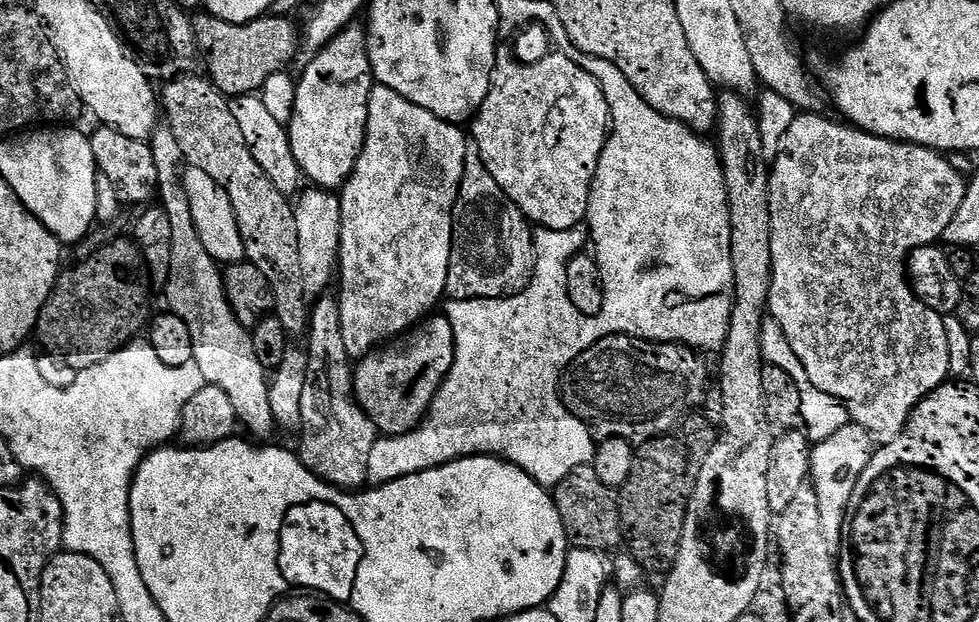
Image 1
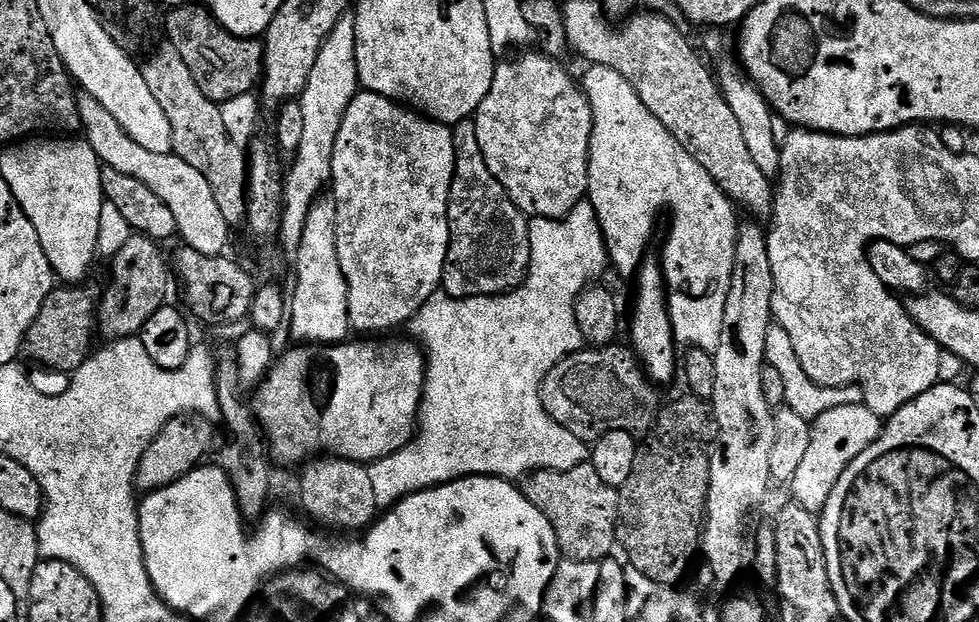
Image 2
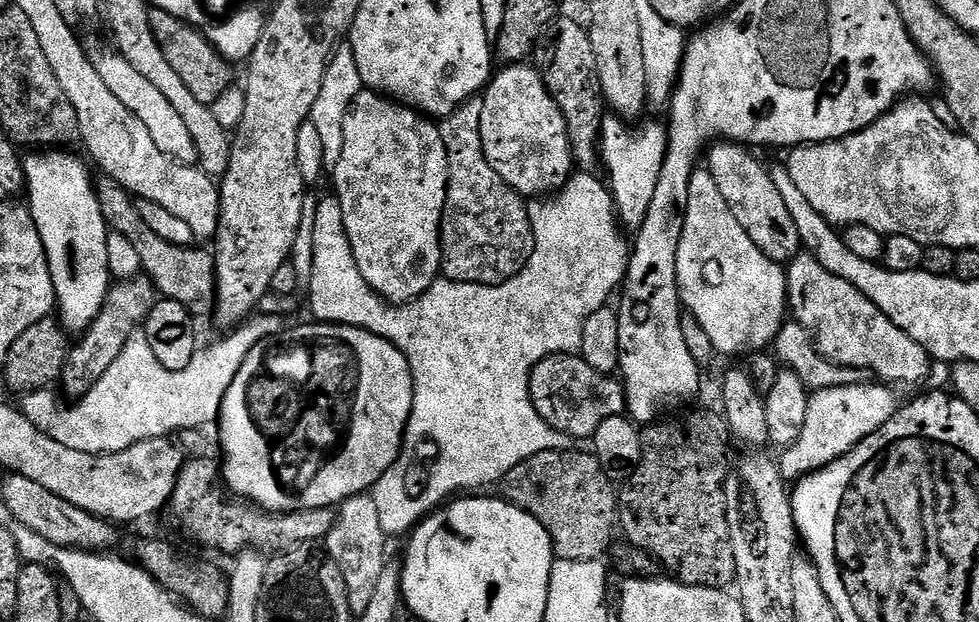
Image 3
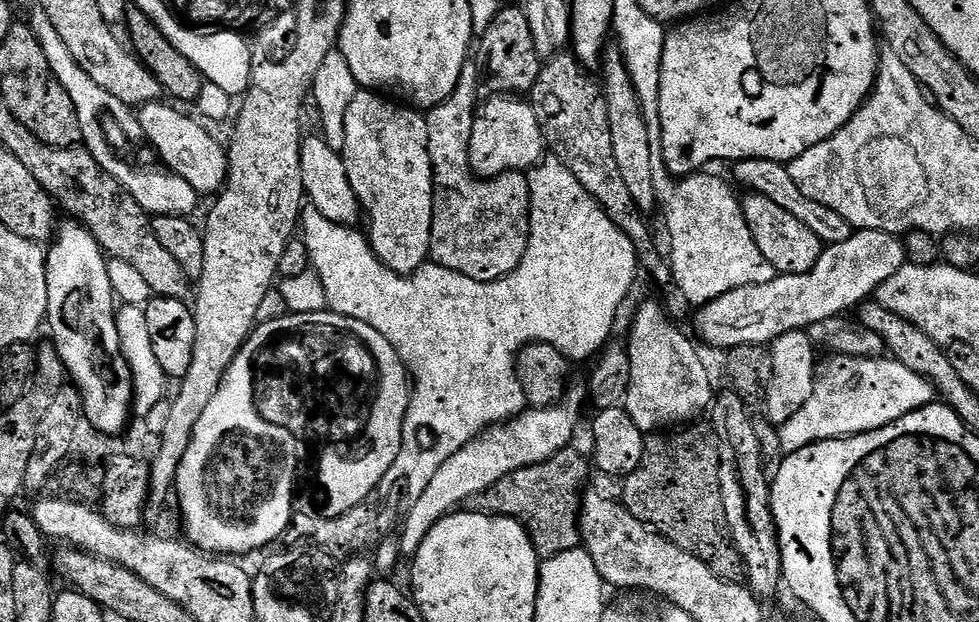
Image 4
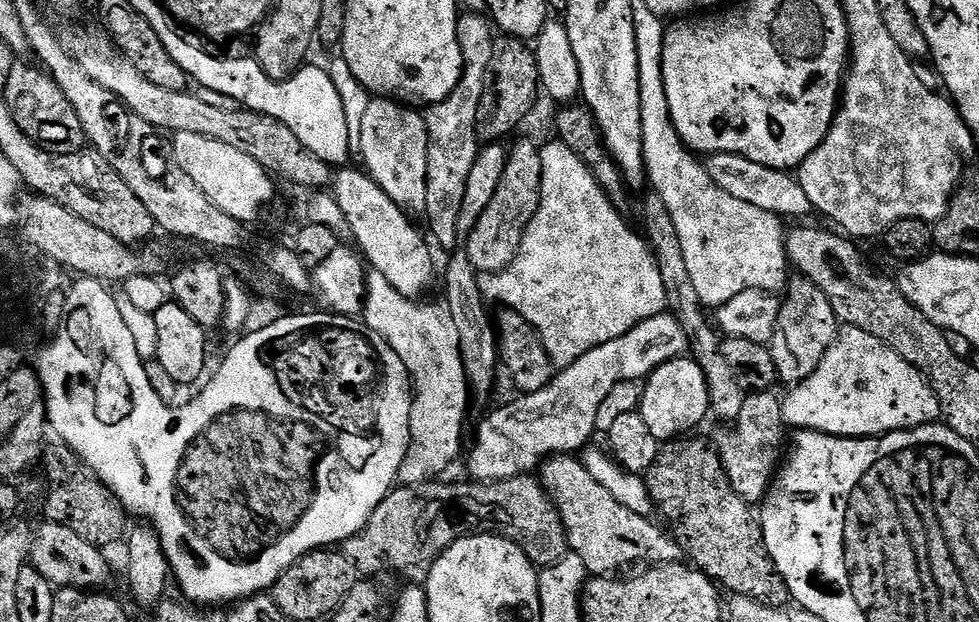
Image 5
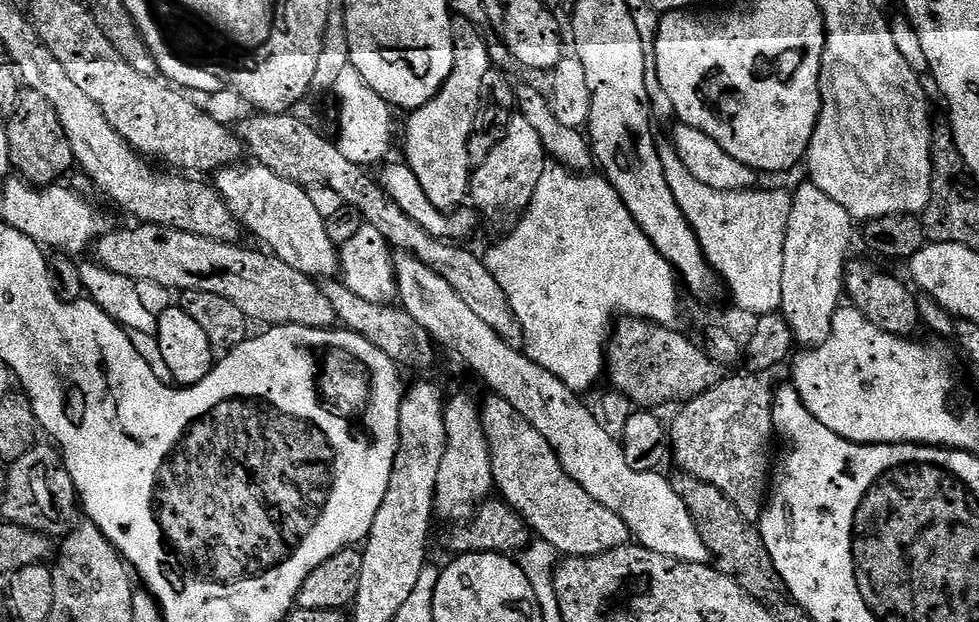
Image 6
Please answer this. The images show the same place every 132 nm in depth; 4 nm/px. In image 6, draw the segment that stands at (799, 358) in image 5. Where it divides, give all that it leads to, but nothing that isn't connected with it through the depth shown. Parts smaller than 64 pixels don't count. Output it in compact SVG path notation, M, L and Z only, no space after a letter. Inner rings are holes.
M805 182L794 188L790 222L786 226L786 246L782 254L780 312L790 326L793 341L801 349L816 348L826 342L830 334L834 314L841 307L845 295L844 274L850 260L848 247L852 244L852 227L852 216L842 210L830 194L818 190L816 184Z

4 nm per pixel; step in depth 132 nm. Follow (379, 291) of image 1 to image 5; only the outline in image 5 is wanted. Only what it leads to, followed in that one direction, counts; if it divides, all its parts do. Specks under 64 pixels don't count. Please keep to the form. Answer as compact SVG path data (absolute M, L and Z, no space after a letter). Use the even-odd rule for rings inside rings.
M376 98L366 110L366 118L358 126L358 156L364 159L363 167L372 180L389 198L409 214L423 213L426 209L428 185L428 127L415 107L387 98Z

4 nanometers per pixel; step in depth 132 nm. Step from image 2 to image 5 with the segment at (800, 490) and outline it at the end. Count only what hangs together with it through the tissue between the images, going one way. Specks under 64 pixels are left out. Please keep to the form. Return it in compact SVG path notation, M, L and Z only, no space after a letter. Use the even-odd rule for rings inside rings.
M841 327L836 340L826 350L818 370L810 374L801 384L795 385L787 397L783 397L784 422L789 429L825 432L827 436L847 436L849 438L871 438L886 432L903 432L905 428L917 428L923 424L935 424L941 419L940 403L934 390L922 373L906 358L894 354L886 342L878 342L866 330Z

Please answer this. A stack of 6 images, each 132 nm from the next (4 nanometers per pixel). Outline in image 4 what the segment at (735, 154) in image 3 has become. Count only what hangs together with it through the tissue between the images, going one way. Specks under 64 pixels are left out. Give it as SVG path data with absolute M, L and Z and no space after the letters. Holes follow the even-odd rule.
M759 194L745 195L742 207L758 250L762 250L762 256L766 258L766 262L770 262L770 266L774 266L777 274L806 274L811 268L815 268L826 245L818 238L818 234L814 234L814 230L810 230L810 226L798 222L794 214L782 210L778 202Z

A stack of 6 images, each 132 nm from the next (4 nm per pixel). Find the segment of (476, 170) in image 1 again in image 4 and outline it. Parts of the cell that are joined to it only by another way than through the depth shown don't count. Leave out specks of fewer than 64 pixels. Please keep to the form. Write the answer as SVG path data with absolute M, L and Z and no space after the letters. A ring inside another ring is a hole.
M469 62L462 70L462 78L458 78L458 86L454 90L454 94L450 94L450 98L446 98L436 108L431 109L427 113L428 121L428 149L430 150L430 158L432 159L432 181L434 183L434 218L432 219L432 251L431 259L435 263L440 264L446 270L454 270L458 274L466 274L466 278L477 280L478 282L492 283L495 280L503 280L506 273L510 273L516 269L522 262L522 258L528 249L528 235L532 229L532 198L530 196L530 186L528 185L528 177L523 171L504 172L501 176L493 178L481 178L475 175L470 166L470 134L474 130L474 122L476 121L476 110L481 103L480 84L482 88L482 72L475 68L475 63ZM476 226L489 226L488 232L480 232L476 236Z

